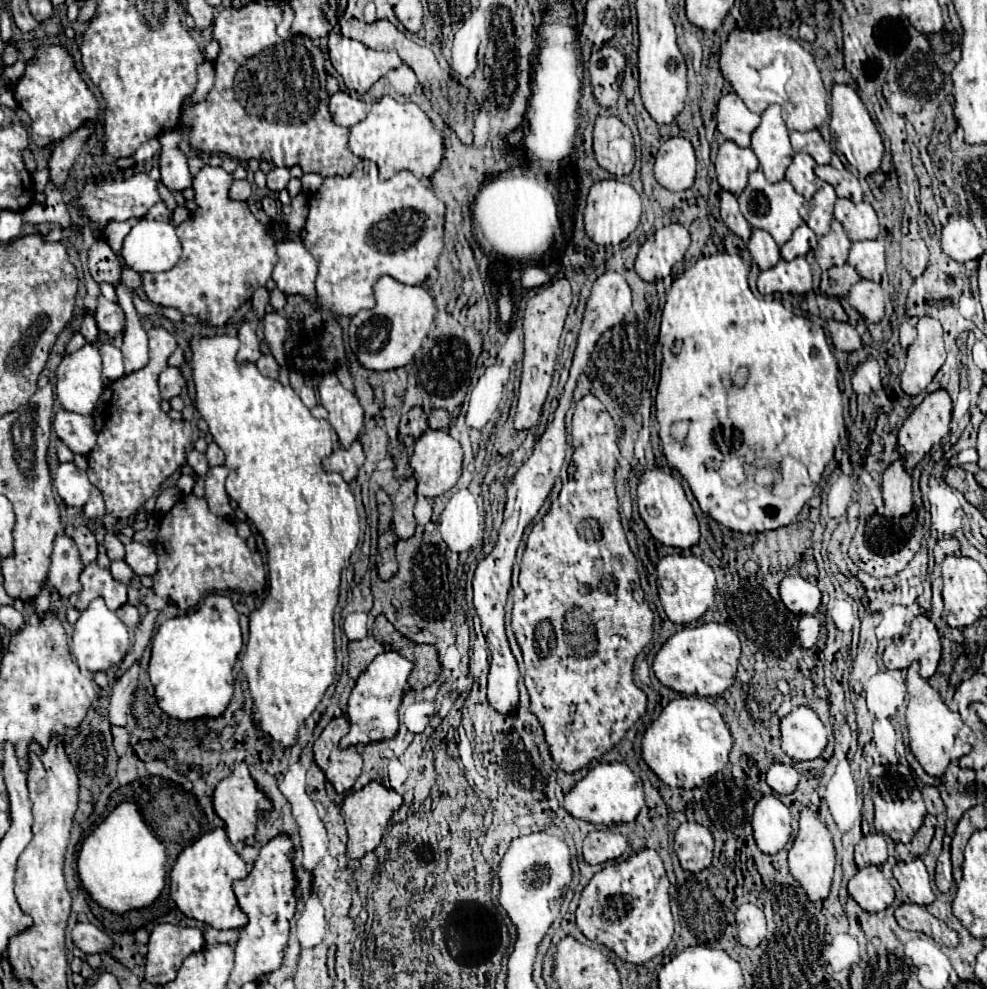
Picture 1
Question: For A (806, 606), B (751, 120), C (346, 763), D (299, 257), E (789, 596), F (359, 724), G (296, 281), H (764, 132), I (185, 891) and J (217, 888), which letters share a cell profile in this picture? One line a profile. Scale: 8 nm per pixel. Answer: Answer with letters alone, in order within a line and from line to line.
A E
B
C
D G
F
H
I J

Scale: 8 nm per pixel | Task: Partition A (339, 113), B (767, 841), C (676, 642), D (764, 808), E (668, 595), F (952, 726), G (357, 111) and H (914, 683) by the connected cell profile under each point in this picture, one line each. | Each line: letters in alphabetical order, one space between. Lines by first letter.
A G
B D
C
E
F H

